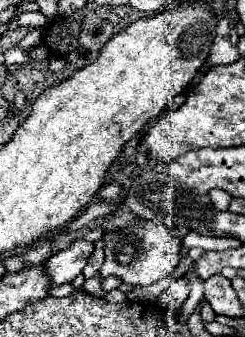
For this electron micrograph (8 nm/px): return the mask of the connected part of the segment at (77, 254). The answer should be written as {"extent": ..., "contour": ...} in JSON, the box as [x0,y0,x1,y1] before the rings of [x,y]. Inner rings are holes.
{"extent":[44,240,94,286],"contour":[[[78,240],[70,248],[50,256],[44,264],[44,272],[50,278],[52,286],[72,282],[84,270],[92,250],[94,250],[94,244],[90,244],[86,240]]]}

